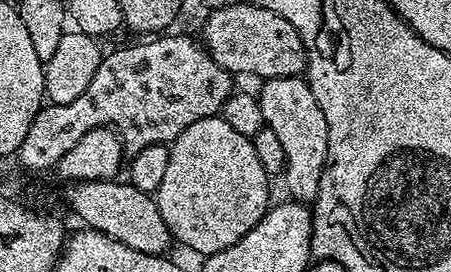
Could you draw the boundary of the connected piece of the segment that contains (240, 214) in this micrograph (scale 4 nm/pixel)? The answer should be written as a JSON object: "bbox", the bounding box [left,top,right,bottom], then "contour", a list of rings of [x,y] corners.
{"bbox":[154,115,270,255],"contour":[[[217,115],[190,123],[190,127],[186,127],[186,131],[182,131],[182,135],[171,142],[170,164],[166,166],[166,175],[154,196],[158,211],[162,211],[162,219],[166,219],[166,227],[172,232],[173,238],[199,255],[207,255],[234,247],[234,243],[238,243],[246,231],[262,220],[270,208],[268,184],[270,178],[258,160],[251,137],[238,135],[238,131],[234,131],[234,127],[230,127],[223,116]]]}

